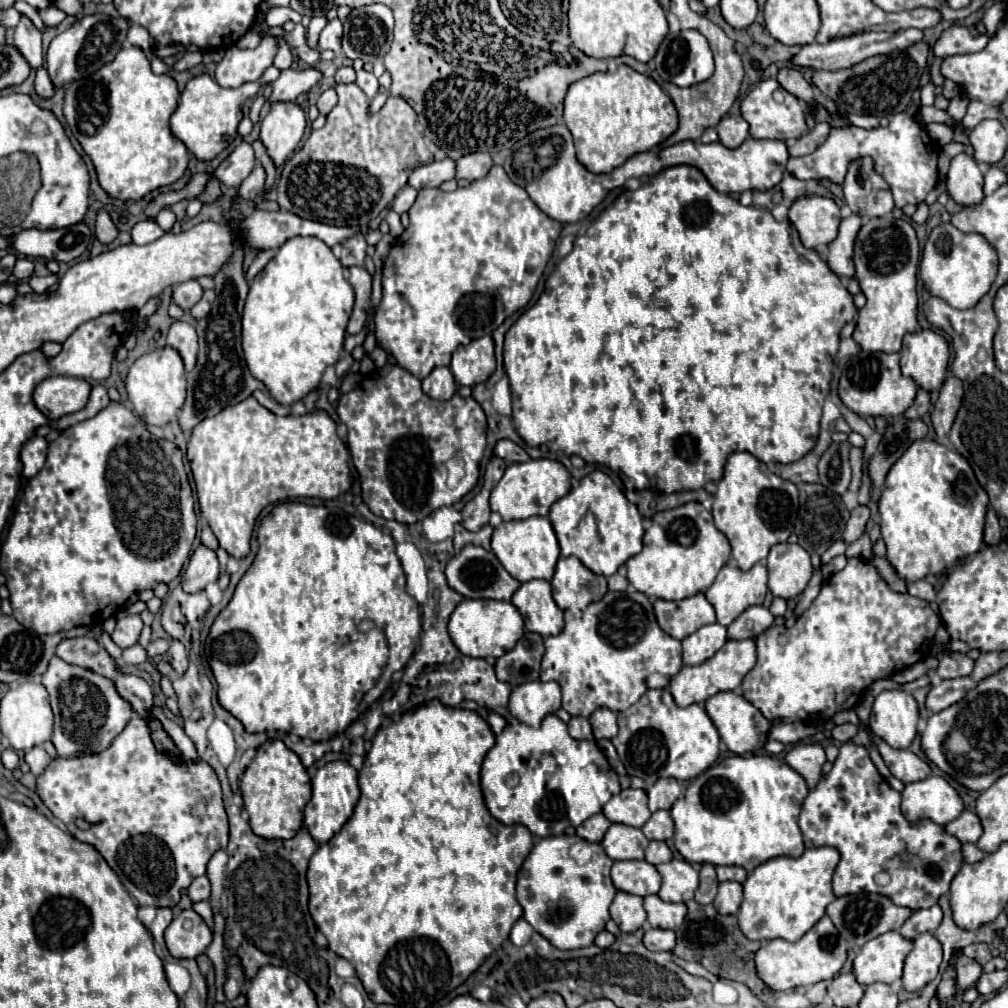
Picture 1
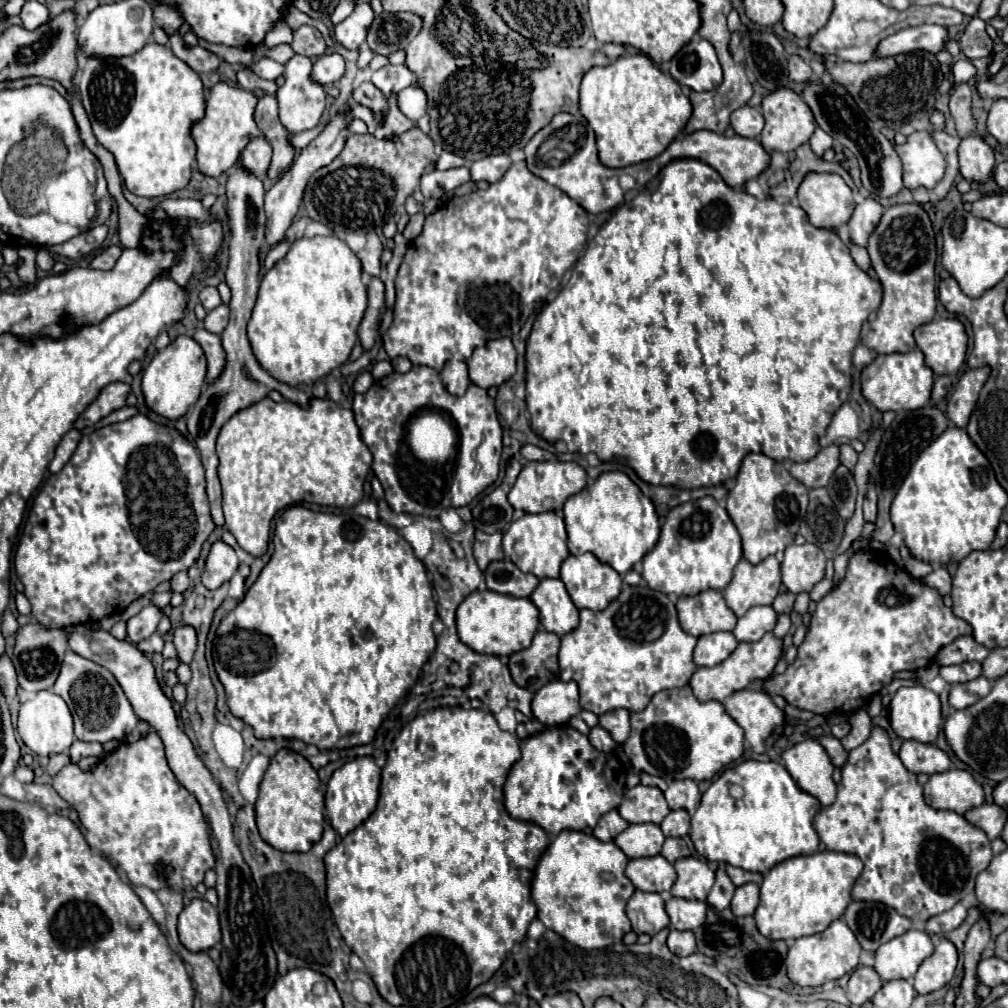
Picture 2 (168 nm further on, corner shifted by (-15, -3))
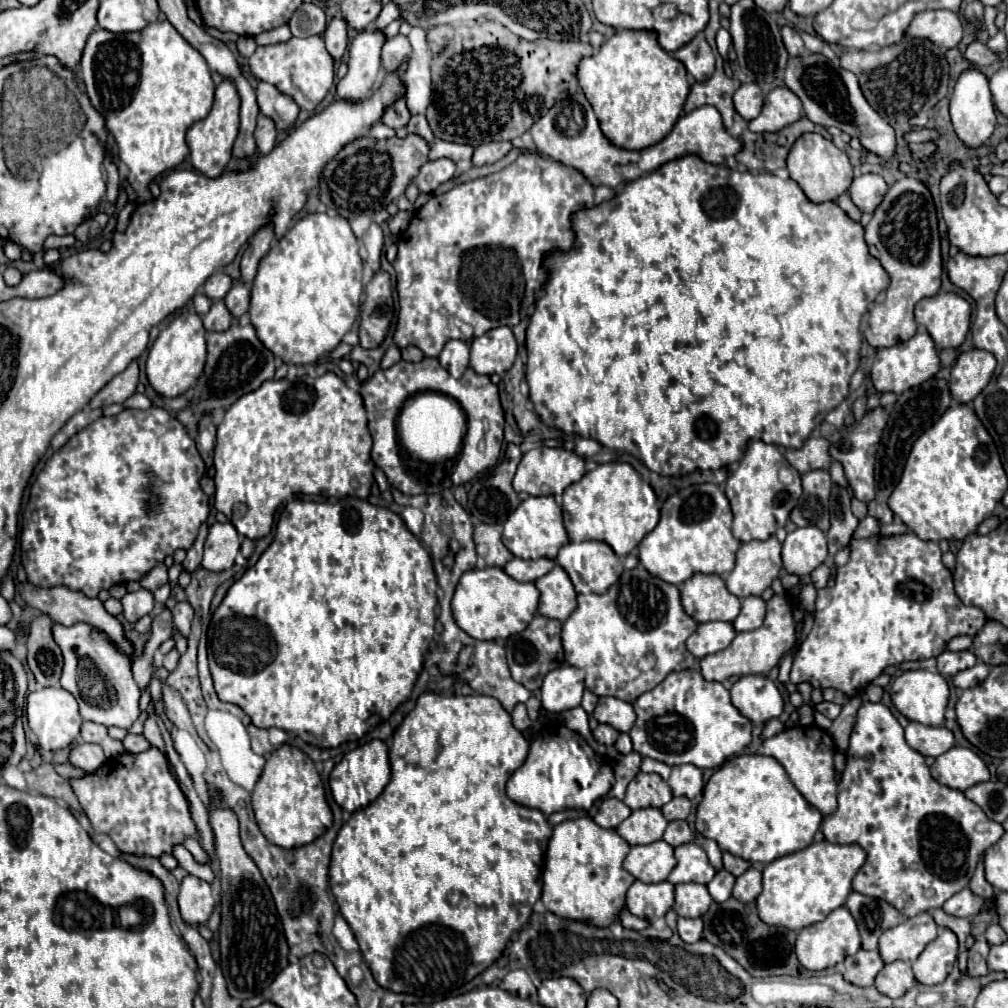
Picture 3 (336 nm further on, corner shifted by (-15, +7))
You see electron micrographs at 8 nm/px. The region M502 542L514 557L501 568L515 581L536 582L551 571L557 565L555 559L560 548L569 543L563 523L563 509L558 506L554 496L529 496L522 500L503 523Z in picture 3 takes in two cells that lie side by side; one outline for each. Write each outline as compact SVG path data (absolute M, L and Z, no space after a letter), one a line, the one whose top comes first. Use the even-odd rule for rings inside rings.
M529 496L522 500L503 523L502 542L514 557L524 560L546 557L555 560L560 548L569 543L569 537L563 523L563 509L558 506L554 496Z
M513 557L501 568L515 581L536 582L537 579L551 571L554 565L557 565L556 560L546 559L546 557L536 560L524 560L519 557Z

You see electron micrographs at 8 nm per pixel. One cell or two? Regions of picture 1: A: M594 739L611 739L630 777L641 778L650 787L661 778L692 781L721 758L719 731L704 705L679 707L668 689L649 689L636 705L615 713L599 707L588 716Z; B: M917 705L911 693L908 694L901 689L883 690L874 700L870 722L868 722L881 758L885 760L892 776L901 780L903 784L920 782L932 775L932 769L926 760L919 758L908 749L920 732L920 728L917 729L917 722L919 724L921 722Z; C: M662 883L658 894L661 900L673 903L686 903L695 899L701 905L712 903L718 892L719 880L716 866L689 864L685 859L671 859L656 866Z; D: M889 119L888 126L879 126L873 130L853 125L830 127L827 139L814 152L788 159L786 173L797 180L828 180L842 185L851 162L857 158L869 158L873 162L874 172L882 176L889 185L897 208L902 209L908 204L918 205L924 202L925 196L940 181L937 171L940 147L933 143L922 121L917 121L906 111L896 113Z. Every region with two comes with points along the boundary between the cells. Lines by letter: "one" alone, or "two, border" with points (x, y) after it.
A: two, border (618, 713), (616, 717), (617, 733), (612, 739)
B: two, border (874, 737), (880, 737), (890, 747), (907, 749)
C: two, border (699, 868), (698, 884), (693, 894), (694, 898)
D: one

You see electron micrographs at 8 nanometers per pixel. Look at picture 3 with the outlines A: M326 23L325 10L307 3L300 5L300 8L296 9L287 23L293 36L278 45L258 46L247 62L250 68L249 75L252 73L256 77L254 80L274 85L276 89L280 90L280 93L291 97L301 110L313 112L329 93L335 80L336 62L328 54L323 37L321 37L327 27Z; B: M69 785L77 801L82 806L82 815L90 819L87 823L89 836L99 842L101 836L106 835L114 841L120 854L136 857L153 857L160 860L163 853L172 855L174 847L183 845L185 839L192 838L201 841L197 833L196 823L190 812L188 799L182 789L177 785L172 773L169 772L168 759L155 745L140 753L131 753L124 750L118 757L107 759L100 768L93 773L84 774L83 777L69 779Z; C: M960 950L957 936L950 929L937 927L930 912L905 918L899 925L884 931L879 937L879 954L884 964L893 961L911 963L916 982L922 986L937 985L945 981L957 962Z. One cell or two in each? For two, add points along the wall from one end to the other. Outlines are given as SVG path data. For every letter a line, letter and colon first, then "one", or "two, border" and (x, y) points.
A: two, border (292, 36), (302, 37), (313, 34), (320, 36)
B: one
C: two, border (939, 928), (935, 938), (911, 963)

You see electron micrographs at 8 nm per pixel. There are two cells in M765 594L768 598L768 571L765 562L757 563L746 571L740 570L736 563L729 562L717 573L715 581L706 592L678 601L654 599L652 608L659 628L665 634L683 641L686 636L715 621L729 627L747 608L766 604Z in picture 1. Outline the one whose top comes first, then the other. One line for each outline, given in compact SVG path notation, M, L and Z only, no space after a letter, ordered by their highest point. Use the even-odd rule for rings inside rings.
M729 562L717 573L715 581L704 592L705 597L715 609L716 622L729 627L742 612L753 606L766 604L768 598L768 571L765 562L757 563L750 570L740 570L734 562Z
M704 593L678 601L654 599L652 608L659 628L679 641L716 621L715 609Z

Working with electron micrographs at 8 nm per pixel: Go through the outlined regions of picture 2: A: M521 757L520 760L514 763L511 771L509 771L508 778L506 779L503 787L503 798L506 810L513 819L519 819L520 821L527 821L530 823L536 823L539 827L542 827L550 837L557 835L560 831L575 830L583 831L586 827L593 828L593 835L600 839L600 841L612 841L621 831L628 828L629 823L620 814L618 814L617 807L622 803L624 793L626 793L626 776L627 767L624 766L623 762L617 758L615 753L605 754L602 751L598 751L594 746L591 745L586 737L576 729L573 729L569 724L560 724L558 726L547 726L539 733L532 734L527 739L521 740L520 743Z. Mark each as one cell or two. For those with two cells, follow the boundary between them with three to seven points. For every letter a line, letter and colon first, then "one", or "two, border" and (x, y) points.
A: two, border (616, 809), (612, 808), (604, 813), (593, 827)

